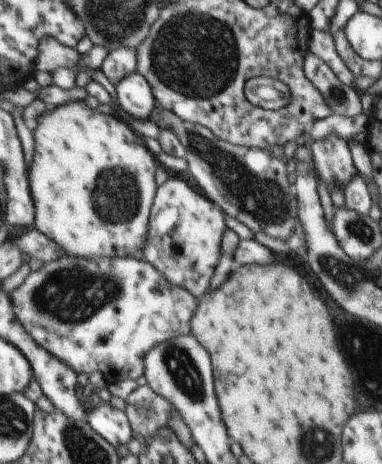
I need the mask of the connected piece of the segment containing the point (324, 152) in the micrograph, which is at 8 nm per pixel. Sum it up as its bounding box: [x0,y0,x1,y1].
[309,135,358,189]

